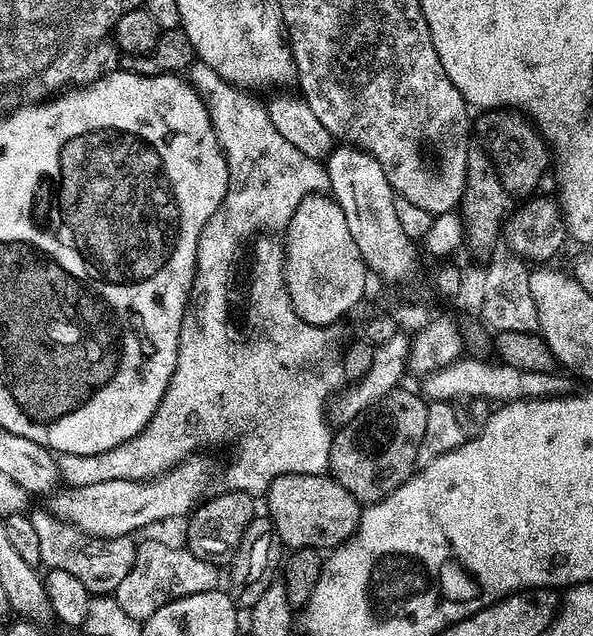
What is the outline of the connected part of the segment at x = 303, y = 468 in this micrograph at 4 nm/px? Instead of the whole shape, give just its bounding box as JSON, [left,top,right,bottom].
[57,61,333,498]

